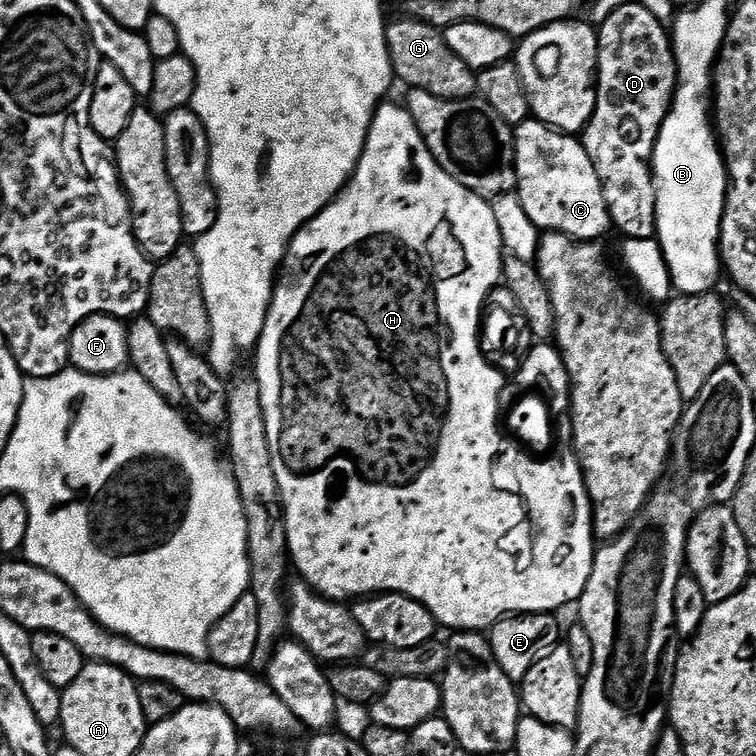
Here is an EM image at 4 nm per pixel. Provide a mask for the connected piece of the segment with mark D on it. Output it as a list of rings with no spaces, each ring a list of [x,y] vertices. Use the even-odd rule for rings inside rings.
[[[626,2],[622,6],[618,6],[614,9],[606,18],[606,22],[599,25],[597,36],[599,38],[599,62],[597,64],[595,110],[594,114],[591,116],[590,122],[583,130],[582,143],[587,154],[589,154],[591,161],[594,162],[595,169],[598,170],[600,180],[604,182],[603,197],[606,198],[607,210],[608,213],[611,214],[613,227],[618,232],[620,230],[625,239],[653,239],[655,237],[657,224],[657,192],[654,190],[651,168],[653,150],[657,142],[657,136],[661,130],[661,124],[672,107],[676,85],[679,84],[679,80],[677,78],[676,58],[671,47],[671,37],[665,23],[654,17],[654,14],[651,14],[650,10],[646,10],[646,6],[642,6],[638,2]]]

